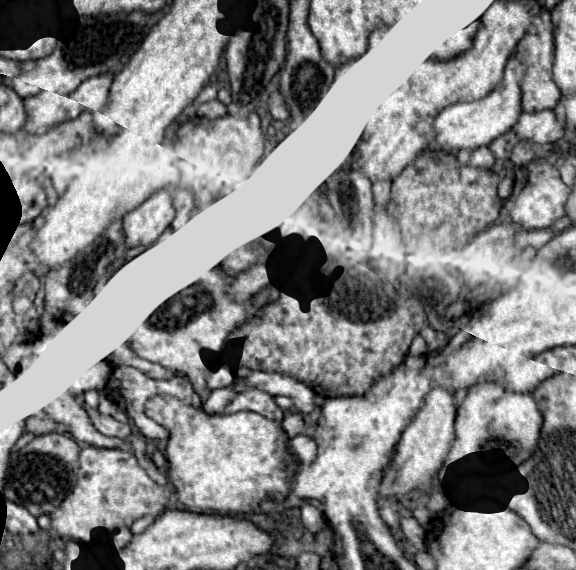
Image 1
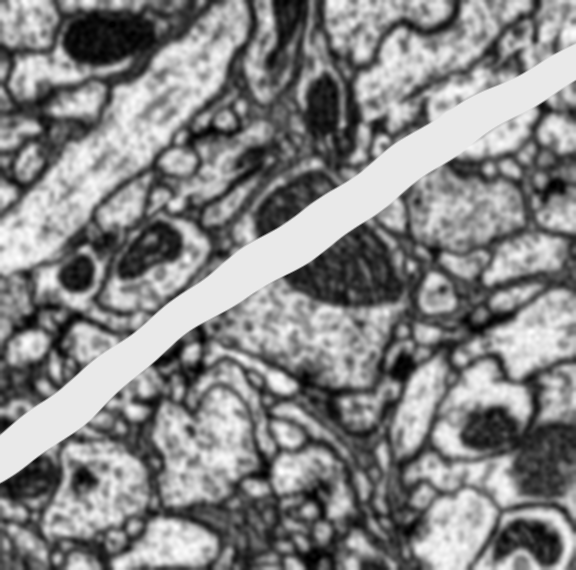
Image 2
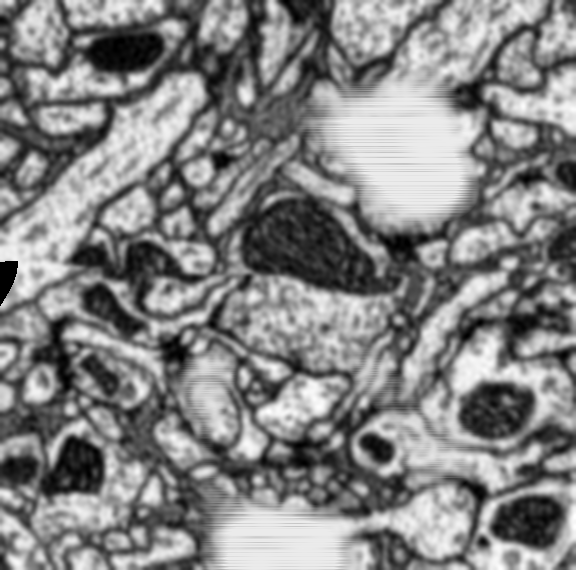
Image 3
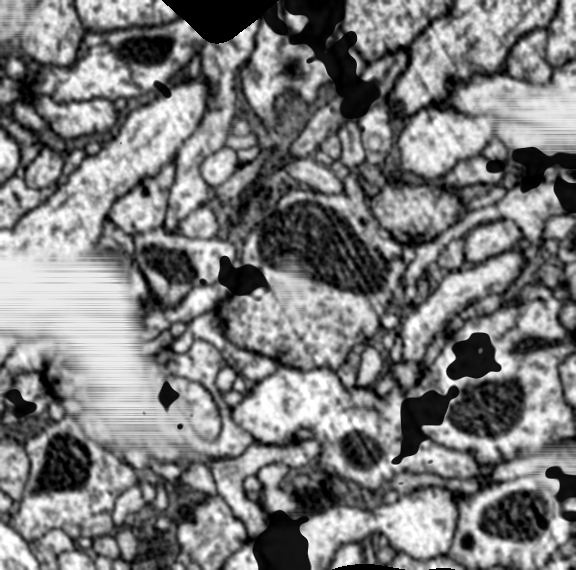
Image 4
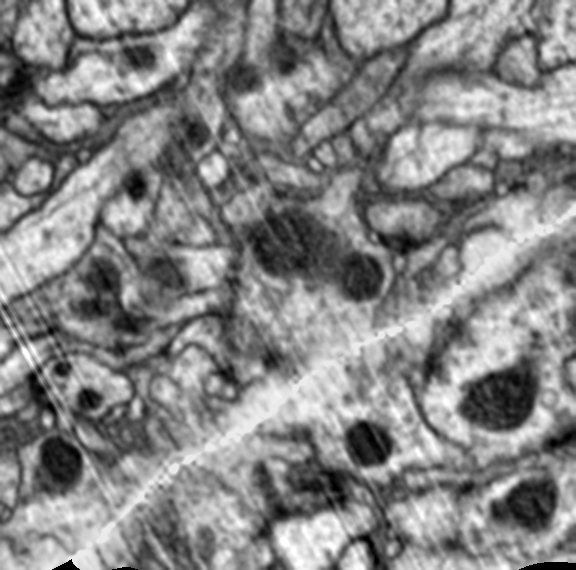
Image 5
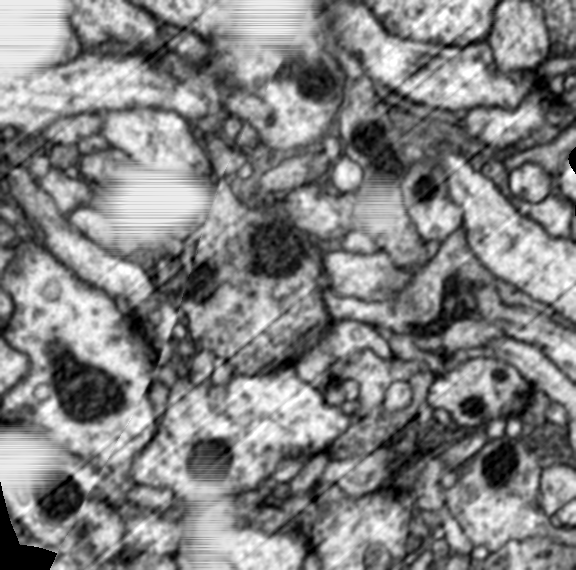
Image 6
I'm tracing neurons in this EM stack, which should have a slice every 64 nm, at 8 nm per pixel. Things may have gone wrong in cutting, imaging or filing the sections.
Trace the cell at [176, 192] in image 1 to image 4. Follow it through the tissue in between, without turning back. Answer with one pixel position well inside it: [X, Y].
[202, 224]

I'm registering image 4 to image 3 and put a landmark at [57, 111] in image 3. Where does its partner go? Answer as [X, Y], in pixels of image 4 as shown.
[71, 110]

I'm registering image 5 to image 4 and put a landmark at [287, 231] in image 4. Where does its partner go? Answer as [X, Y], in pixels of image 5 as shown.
[279, 237]

